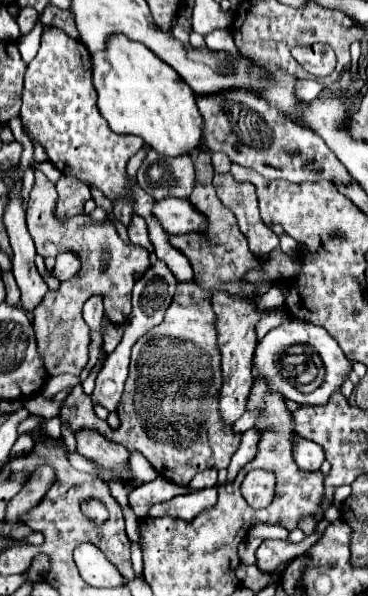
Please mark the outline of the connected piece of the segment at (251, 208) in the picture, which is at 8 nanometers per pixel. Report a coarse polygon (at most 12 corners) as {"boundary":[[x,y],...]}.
{"boundary":[[214,175],[220,201],[236,215],[250,251],[272,251],[278,235],[262,223],[252,183]]}

